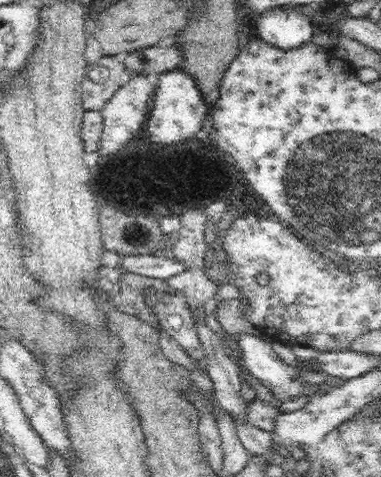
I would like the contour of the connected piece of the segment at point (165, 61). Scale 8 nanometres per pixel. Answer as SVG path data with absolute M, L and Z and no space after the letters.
M175 43L154 45L132 51L124 60L126 77L146 74L149 84L156 88L163 73L179 69L183 64L182 49Z

